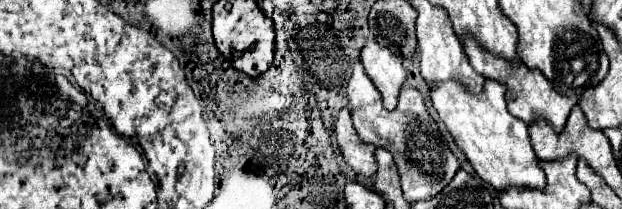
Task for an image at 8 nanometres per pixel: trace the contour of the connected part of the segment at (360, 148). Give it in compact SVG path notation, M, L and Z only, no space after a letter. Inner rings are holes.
M342 109L338 119L336 119L336 137L338 137L338 145L340 151L344 155L344 161L360 175L372 177L376 175L376 159L374 159L374 151L376 147L366 145L364 141L360 141L354 125L352 125L352 115L350 109Z

